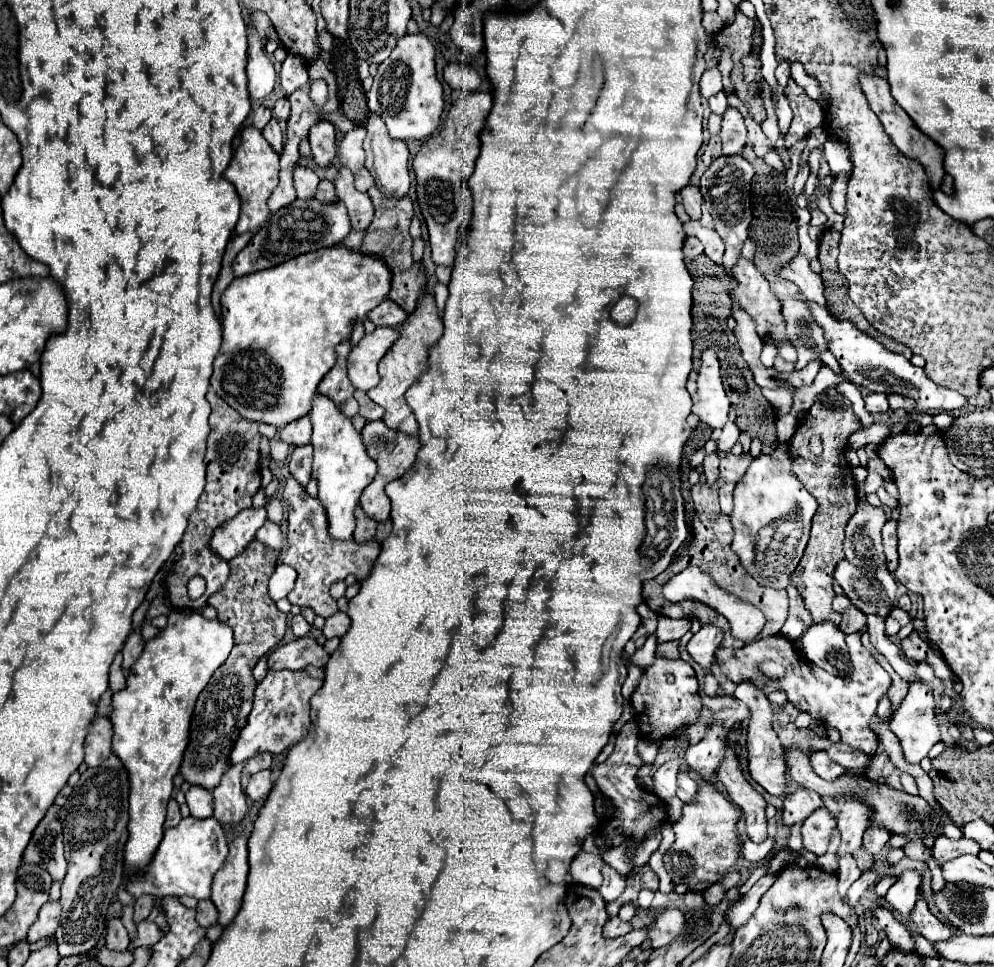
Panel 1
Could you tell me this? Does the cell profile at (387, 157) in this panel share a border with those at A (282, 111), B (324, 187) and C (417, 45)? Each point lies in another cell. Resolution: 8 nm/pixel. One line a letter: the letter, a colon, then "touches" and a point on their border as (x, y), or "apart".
A: apart
B: apart
C: touches (386, 127)

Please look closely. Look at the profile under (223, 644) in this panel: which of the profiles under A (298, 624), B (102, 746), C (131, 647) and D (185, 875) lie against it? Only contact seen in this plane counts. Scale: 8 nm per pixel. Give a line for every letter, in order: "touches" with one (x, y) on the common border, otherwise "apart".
A: apart
B: touches (112, 734)
C: touches (138, 657)
D: touches (151, 856)

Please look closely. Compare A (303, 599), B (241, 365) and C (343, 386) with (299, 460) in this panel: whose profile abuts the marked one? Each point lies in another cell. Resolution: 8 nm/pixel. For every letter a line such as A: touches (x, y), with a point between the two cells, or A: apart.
A: touches (297, 480)
B: apart
C: apart

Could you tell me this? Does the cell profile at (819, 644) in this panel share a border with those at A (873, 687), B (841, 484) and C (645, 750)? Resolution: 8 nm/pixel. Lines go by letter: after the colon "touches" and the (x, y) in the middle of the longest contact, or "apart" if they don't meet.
A: touches (819, 666)
B: touches (828, 620)
C: apart

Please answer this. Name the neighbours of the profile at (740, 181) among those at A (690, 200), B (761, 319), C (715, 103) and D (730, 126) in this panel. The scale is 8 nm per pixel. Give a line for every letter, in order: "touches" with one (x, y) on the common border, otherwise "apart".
A: touches (702, 196)
B: touches (733, 275)
C: apart
D: touches (731, 155)

